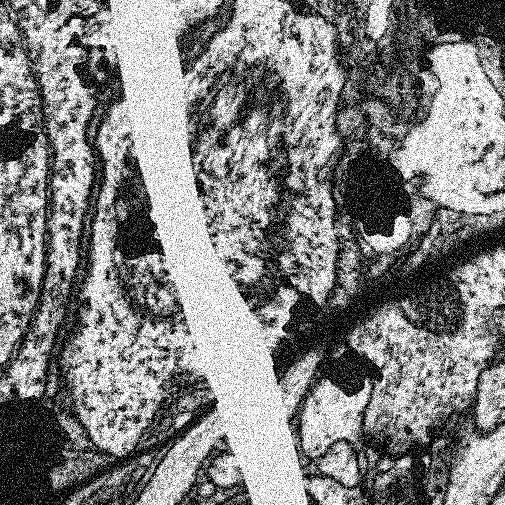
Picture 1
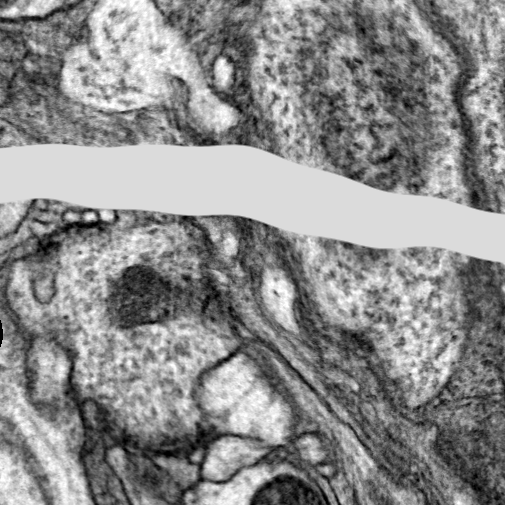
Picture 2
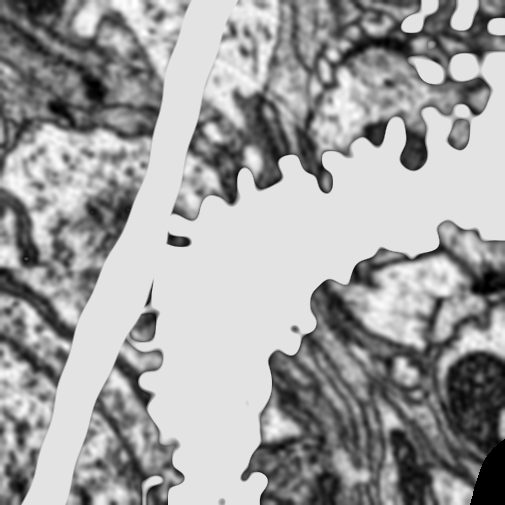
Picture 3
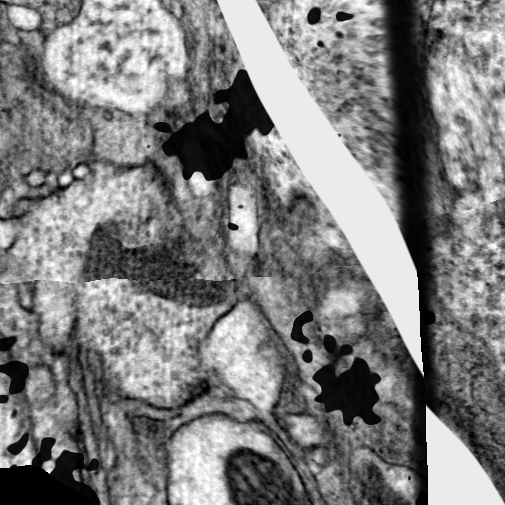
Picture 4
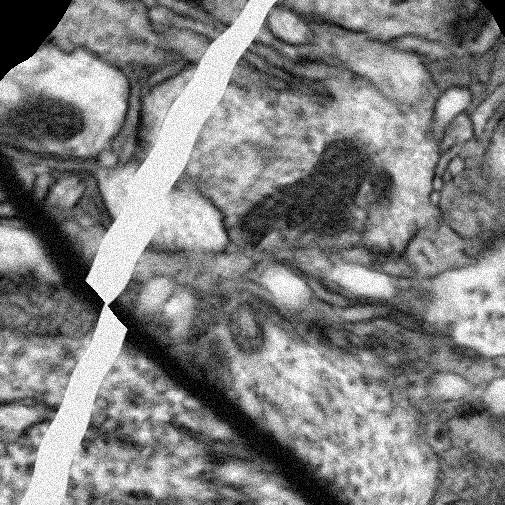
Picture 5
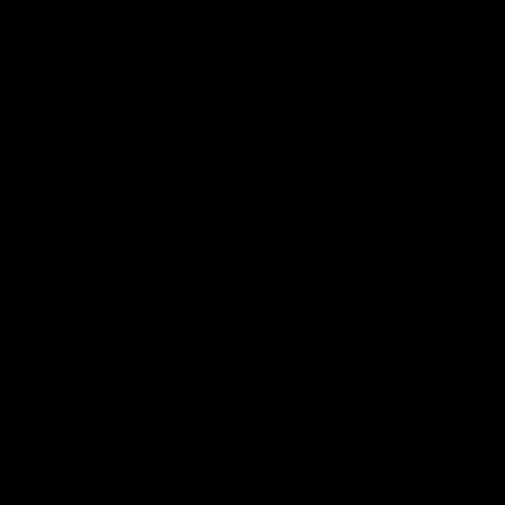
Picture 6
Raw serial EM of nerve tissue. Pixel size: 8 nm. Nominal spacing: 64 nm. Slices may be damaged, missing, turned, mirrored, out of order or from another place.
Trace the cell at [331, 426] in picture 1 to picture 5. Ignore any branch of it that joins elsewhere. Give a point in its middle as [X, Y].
[170, 216]

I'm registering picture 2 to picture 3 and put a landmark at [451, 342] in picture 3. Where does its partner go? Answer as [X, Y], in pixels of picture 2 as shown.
[264, 460]

